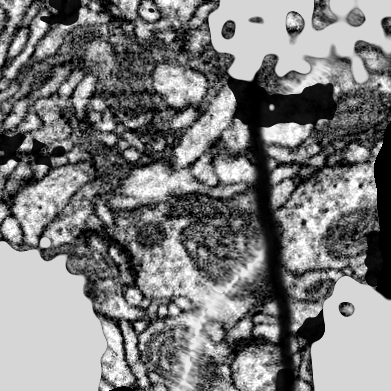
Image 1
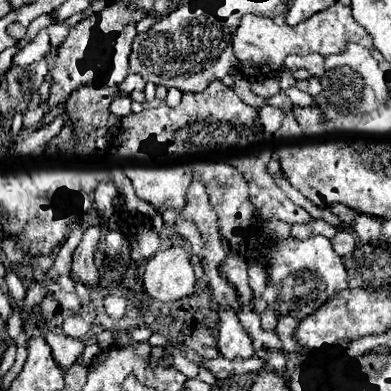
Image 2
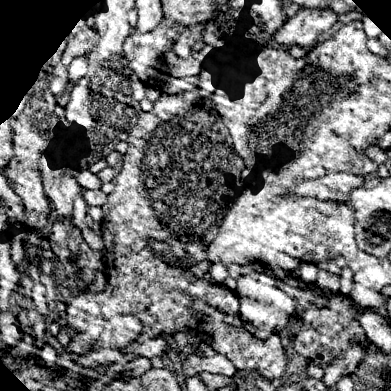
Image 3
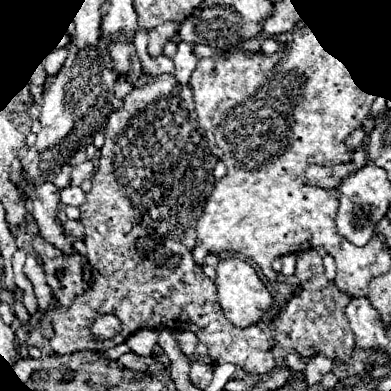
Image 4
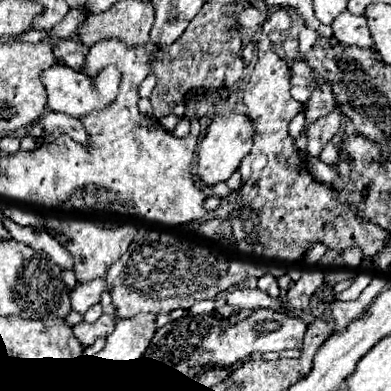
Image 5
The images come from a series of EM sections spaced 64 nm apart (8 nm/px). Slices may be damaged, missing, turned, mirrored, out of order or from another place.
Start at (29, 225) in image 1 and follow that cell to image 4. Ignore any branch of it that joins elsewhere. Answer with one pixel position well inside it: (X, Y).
(106, 327)

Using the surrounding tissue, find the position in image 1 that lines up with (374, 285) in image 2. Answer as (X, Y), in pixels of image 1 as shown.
(353, 102)

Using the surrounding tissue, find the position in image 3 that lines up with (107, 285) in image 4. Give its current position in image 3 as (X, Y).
(126, 287)

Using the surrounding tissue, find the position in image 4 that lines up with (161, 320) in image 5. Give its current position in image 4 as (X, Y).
(117, 93)

